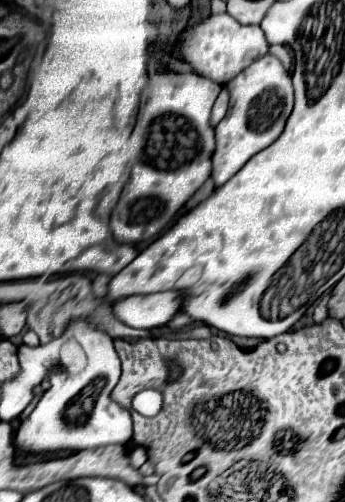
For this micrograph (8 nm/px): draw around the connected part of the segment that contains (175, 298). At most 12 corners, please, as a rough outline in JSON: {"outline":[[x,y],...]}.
{"outline":[[177,290],[111,304],[131,328],[159,328],[179,312]]}

